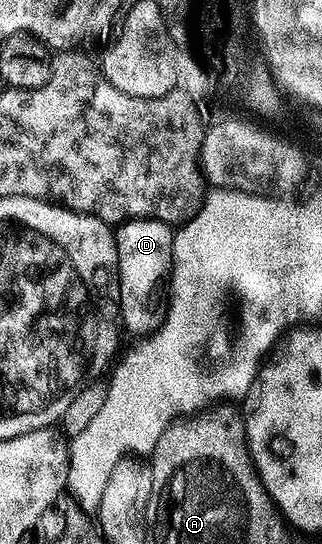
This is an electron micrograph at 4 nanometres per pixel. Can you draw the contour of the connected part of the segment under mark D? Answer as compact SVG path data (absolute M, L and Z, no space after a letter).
M128 218L114 229L117 246L117 295L119 318L124 329L142 338L159 328L165 311L165 289L169 284L171 251L175 241L172 225L160 220Z

